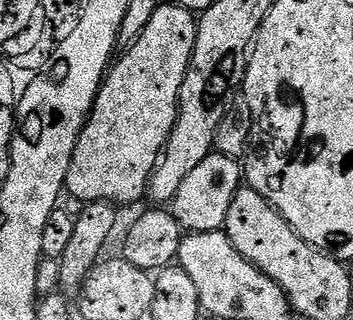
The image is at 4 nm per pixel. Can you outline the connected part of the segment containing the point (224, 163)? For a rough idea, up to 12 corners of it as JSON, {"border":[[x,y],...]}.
{"border":[[216,151],[183,179],[171,212],[186,234],[224,230],[243,165]]}

